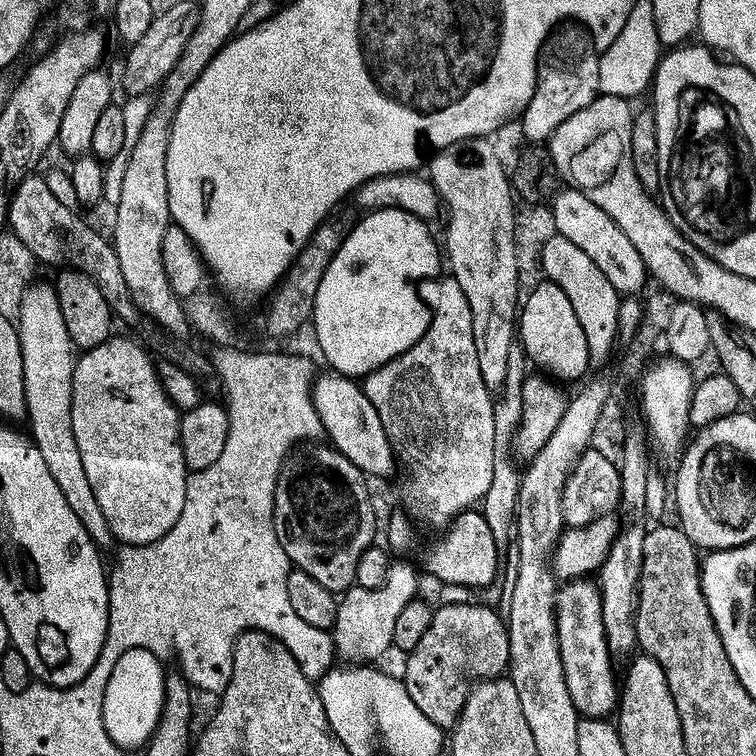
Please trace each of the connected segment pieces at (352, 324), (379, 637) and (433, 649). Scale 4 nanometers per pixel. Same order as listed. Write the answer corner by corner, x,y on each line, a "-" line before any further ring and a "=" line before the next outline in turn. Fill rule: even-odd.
381,208
379,210
369,211
367,214
361,216
364,217
357,224
353,223
349,227
346,242
342,242
338,254
334,254
334,258
328,264
326,274
322,274
322,286
318,286
318,294
316,295
310,321
310,328
316,331
316,340
320,343
320,348
324,351
325,358
333,364
331,367
337,373
351,378
363,378
368,373
374,371
375,368
383,366
388,360
393,360
401,352
405,352
428,329
428,324
432,321
432,314
428,305
420,299
418,282
441,275
442,272
441,245
437,241
436,244
432,241
432,236
428,233
429,225
425,221
419,220
419,218
412,216
409,212
403,212
397,208
=
389,563
388,573
384,579
384,584
377,588
361,588
353,586
339,597
336,606
336,623
331,629
334,641
334,652
337,657
340,656
344,662
376,662
376,659
392,648
392,639
394,638
394,622
398,619
398,614
406,602
417,599
416,592
416,572
408,564
=
444,604
433,611
426,634
422,634
418,646
407,653
405,660
408,661
402,673
404,689
410,698
414,698
414,706
418,706
418,710
422,710
430,722
434,722
441,730
448,730
455,725
473,687
481,680
499,677
507,669
509,658
508,625
495,607
487,608
484,604

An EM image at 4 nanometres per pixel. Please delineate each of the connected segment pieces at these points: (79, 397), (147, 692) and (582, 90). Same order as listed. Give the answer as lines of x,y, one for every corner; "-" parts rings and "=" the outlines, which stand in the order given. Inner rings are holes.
109,335
98,346
81,351
75,357
72,365
72,405
70,406
70,422
74,422
74,438
78,441
78,454
82,457
82,466
86,469
86,479
90,482
90,490
94,490
94,498
98,498
98,507
106,516
113,537
121,545
149,544
158,542
162,534
166,534
178,522
178,514
182,514
182,502
186,502
186,482
190,475
188,464
184,461
182,446
180,445
181,409
172,403
172,399
165,394
160,385
160,373
157,365
152,365
148,352
136,340
128,336
=
135,648
126,650
118,662
114,662
114,671
110,674
110,682
106,682
106,694
102,700
102,722
106,726
106,734
110,734
112,741
120,748
143,749
147,745
152,731
158,726
158,718
162,714
162,702
164,701
164,678
166,668
160,665
160,660
151,648
=
568,22
563,26
557,27
549,35
538,61
536,69
536,89
530,98
530,102
525,106
519,122
524,127
524,139
528,142
546,142
582,106
590,106
590,102
596,99
600,87
598,86
598,62
600,61
600,52
595,44
592,43
592,37
588,35
588,29
575,23

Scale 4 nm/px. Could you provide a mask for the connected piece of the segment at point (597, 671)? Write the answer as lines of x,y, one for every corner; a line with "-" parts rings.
570,579
556,593
556,633
562,658
562,674
566,674
566,690
574,702
577,713
584,718
604,718
618,704
618,676
612,673
613,653
608,650
604,623
602,622
602,598
599,587
591,579

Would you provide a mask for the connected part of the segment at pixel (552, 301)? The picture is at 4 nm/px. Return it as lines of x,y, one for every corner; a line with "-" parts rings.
547,279
523,297
518,312
518,340
524,347
527,359
533,365
536,363
541,373
557,381
576,380
590,368
586,334
582,334
582,326
566,294
562,294
562,290

